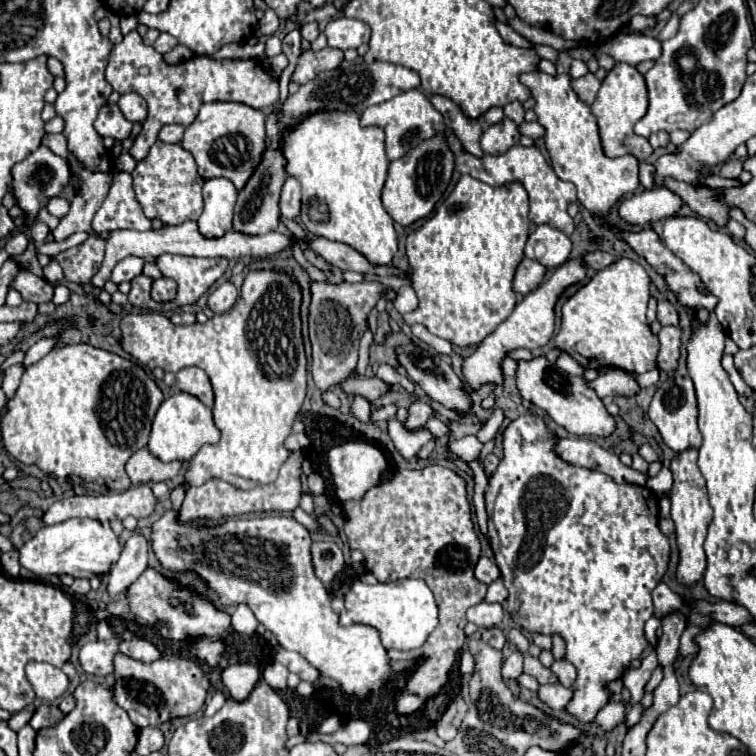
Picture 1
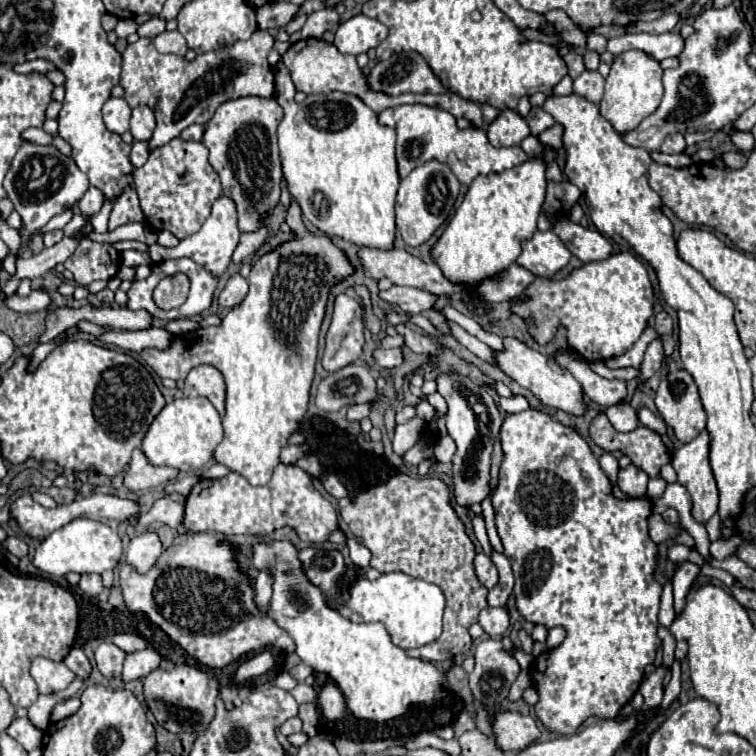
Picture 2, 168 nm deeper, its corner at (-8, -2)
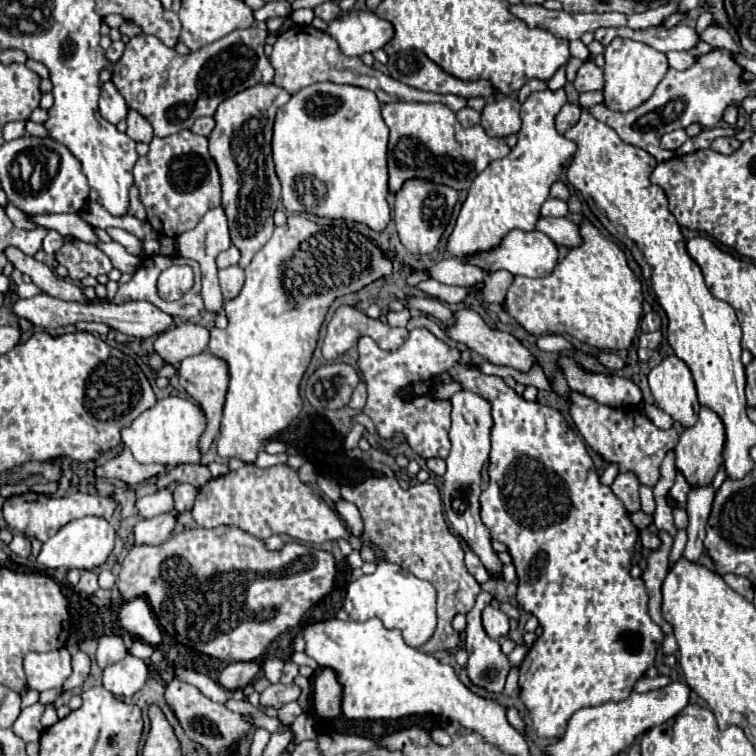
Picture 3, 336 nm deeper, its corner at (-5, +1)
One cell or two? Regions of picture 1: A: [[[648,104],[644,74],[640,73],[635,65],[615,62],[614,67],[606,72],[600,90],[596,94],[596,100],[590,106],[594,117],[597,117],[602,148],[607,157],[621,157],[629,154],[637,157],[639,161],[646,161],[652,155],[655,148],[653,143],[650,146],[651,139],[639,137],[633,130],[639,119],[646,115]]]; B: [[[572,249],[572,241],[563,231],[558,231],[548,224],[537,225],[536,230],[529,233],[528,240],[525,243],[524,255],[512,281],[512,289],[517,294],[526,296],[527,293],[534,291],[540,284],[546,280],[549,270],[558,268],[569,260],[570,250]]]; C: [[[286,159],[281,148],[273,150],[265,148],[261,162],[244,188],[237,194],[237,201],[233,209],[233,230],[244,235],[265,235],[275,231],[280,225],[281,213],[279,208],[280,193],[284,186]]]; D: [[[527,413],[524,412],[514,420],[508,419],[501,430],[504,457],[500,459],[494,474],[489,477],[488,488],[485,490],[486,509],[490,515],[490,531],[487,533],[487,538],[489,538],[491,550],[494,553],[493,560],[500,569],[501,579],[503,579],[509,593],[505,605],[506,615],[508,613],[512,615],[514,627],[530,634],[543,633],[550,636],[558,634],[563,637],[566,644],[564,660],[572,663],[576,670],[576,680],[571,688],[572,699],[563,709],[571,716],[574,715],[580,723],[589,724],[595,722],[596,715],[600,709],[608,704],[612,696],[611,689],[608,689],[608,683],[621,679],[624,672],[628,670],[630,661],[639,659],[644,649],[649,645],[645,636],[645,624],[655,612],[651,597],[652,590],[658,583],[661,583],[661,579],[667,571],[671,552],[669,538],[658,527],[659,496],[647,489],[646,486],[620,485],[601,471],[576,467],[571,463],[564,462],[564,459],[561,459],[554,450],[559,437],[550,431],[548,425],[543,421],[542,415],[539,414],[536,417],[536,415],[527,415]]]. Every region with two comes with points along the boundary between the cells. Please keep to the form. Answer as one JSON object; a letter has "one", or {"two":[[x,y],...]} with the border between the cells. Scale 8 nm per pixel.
{"A":"one","B":{"two":[[525,258],[537,260],[548,270]]},"C":"one","D":"one"}

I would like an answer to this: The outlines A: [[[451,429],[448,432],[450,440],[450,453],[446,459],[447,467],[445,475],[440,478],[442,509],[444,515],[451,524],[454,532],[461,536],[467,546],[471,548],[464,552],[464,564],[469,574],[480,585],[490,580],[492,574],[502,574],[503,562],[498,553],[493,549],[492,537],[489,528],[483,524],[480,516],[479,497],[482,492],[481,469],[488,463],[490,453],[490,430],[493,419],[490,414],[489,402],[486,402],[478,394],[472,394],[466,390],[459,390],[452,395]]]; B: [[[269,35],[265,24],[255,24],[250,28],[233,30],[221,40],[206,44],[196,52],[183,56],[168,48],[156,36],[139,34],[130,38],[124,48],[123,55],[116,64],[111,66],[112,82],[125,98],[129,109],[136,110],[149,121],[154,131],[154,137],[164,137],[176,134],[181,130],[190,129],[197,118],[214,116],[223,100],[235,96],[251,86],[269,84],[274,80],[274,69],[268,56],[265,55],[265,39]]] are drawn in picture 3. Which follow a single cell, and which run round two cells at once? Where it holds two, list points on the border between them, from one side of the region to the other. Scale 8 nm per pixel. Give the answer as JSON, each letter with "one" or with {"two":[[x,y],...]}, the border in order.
{"A":{"two":[[470,551],[478,557],[481,564],[490,574]]},"B":"one"}

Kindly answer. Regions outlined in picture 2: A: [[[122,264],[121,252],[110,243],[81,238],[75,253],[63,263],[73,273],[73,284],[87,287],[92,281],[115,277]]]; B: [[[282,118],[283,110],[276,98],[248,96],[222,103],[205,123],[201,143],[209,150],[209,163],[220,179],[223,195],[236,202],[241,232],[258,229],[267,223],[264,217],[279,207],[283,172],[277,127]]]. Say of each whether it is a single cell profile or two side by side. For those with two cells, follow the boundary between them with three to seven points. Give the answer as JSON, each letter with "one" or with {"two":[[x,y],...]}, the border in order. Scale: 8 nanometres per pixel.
{"A":"one","B":"one"}

